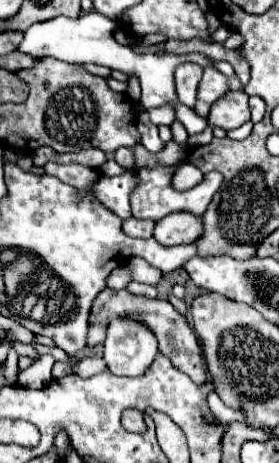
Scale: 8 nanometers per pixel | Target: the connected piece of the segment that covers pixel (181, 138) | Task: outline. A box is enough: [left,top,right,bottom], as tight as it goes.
[171,122,189,144]

